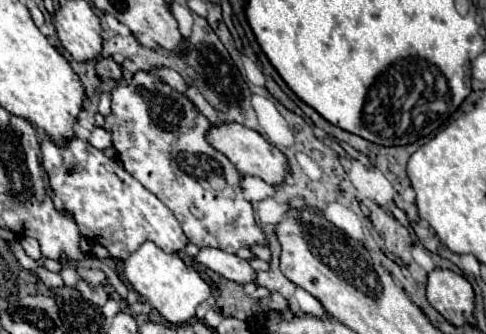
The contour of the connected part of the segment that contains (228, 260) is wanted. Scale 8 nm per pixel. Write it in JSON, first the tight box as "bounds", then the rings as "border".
{"bounds":[193,248,255,284],"border":[[[201,248],[193,260],[237,284],[255,280],[255,270],[249,266],[247,260],[239,258],[237,254],[229,254],[229,252],[217,250],[217,248]]]}

